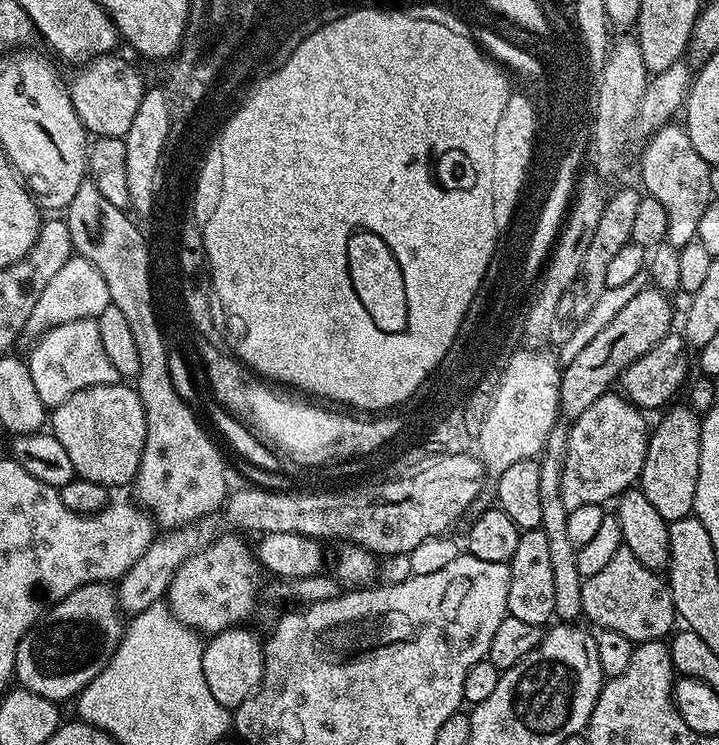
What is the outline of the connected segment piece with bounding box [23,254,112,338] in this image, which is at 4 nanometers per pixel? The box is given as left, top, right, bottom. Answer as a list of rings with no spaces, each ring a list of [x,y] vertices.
[[[73,254],[66,262],[66,266],[62,266],[62,270],[58,270],[58,274],[50,278],[46,290],[42,290],[42,295],[26,322],[23,335],[39,338],[59,324],[75,320],[95,320],[111,302],[110,290],[106,290],[106,278],[98,274],[98,266],[94,266],[86,258]]]

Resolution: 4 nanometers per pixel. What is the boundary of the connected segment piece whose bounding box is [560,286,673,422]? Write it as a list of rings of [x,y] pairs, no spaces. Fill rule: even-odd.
[[[647,286],[625,299],[624,305],[614,318],[574,358],[574,362],[563,365],[560,373],[560,416],[571,422],[585,412],[593,402],[598,402],[619,381],[620,376],[642,354],[654,350],[662,338],[673,331],[672,304],[667,295],[655,286]]]

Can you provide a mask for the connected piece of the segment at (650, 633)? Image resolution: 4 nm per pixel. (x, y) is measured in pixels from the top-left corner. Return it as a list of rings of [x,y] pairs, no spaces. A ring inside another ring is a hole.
[[[625,547],[620,548],[614,558],[610,558],[603,570],[585,579],[582,586],[582,613],[597,624],[597,629],[618,630],[618,634],[626,634],[626,638],[633,642],[664,640],[673,631],[672,623],[678,620],[667,579],[661,573],[651,572],[642,566],[642,562],[634,558],[634,553]]]

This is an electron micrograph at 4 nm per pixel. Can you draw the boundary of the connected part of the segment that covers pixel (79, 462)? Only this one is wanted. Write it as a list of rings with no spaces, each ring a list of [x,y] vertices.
[[[99,384],[78,390],[50,412],[50,431],[62,442],[77,477],[105,484],[109,490],[135,481],[146,446],[144,407],[135,387],[127,388],[126,384]]]

